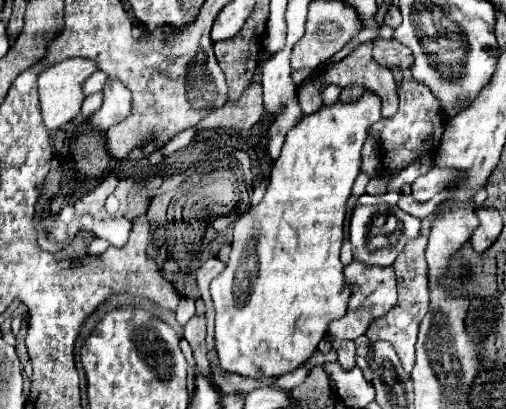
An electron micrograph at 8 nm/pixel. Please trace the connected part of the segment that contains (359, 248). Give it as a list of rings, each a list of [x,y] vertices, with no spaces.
[[[386,202],[374,206],[356,206],[352,212],[352,226],[350,226],[350,244],[354,260],[366,266],[390,266],[396,256],[404,250],[406,242],[414,240],[420,230],[420,220],[406,214],[398,206],[390,206]]]

